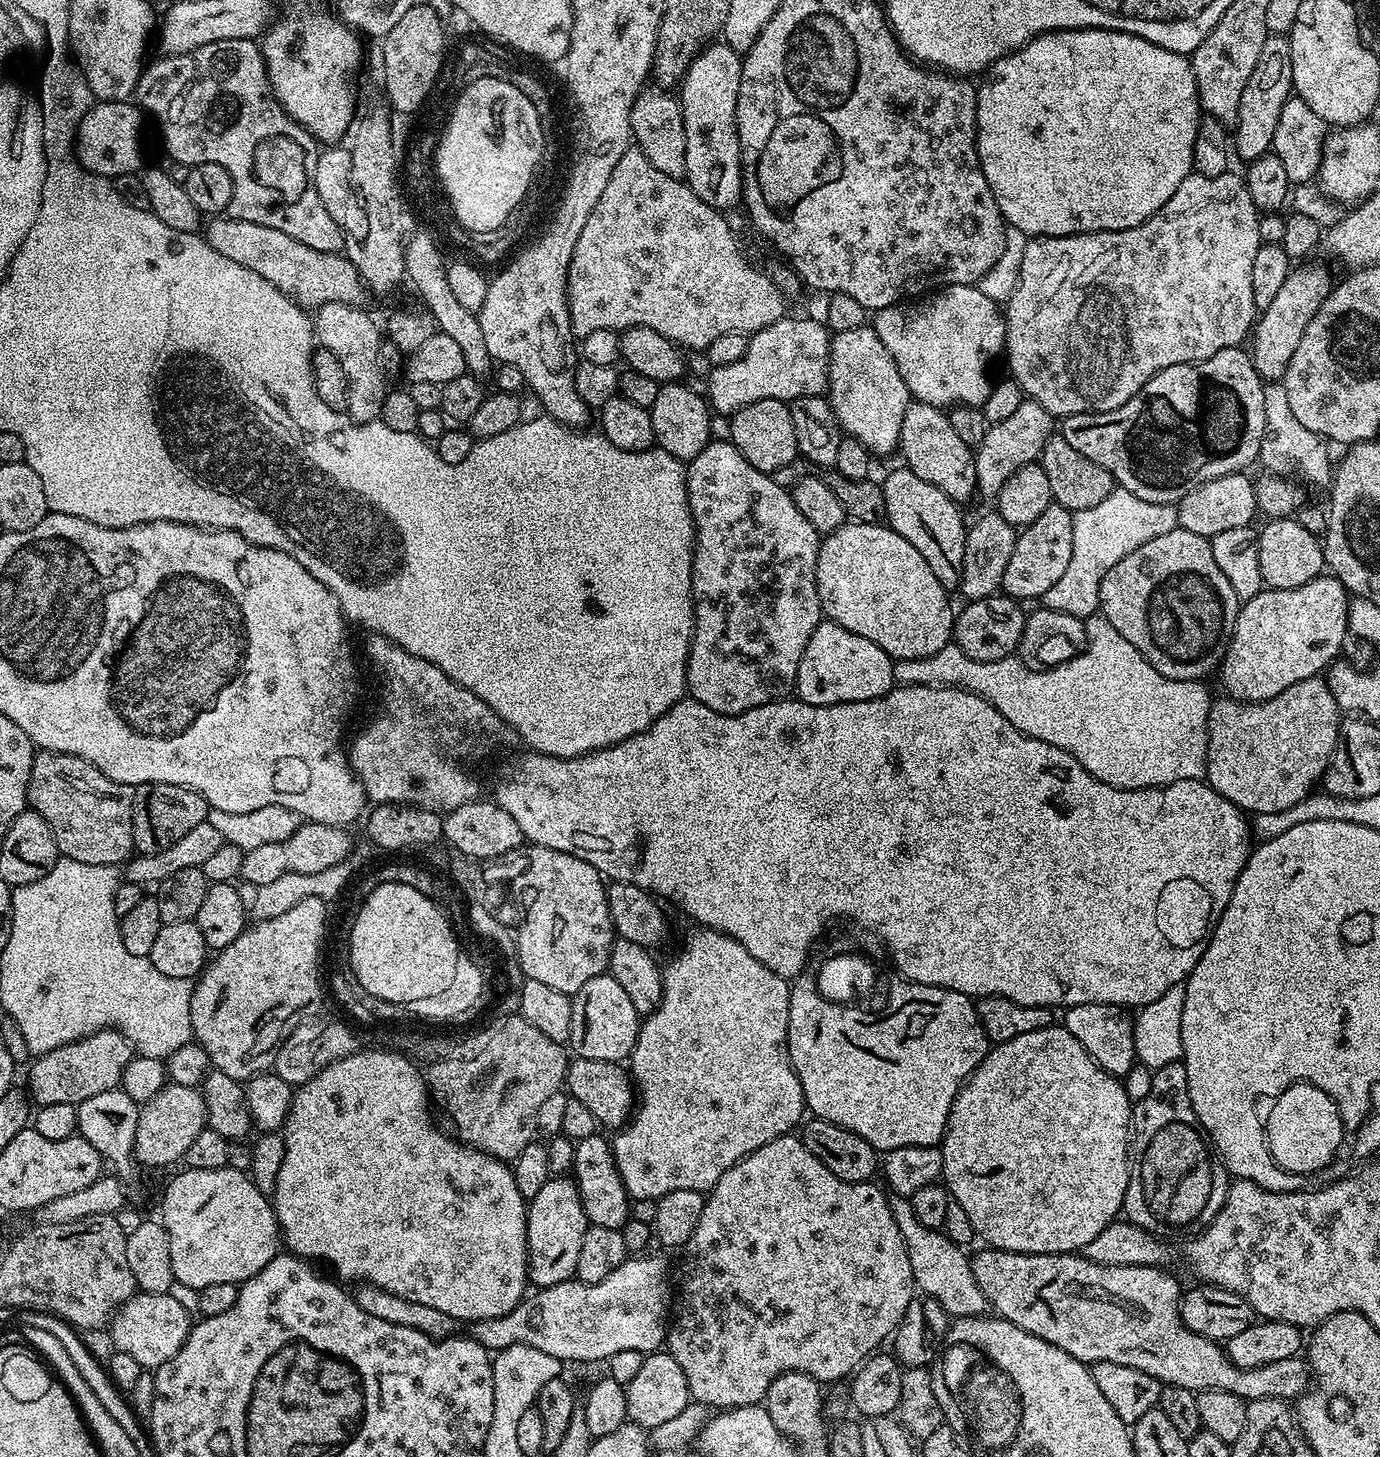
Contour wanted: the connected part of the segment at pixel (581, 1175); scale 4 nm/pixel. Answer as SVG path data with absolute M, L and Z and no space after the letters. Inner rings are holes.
M597 1131L590 1134L590 1138L575 1141L575 1147L570 1176L578 1186L578 1194L582 1198L582 1210L589 1225L623 1228L624 1223L631 1217L633 1201L622 1182L622 1174L618 1174L609 1137L607 1135L604 1137Z

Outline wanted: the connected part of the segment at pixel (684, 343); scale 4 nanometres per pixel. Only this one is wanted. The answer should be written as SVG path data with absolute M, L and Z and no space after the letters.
M633 146L618 158L598 206L586 218L574 258L568 267L568 309L572 331L582 338L590 330L623 330L633 326L650 326L684 350L705 350L716 338L731 332L751 334L785 319L785 293L775 279L748 265L740 253L740 244L719 208L711 208L681 178L662 174Z

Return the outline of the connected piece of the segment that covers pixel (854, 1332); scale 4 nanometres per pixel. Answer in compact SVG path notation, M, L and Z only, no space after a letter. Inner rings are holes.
M789 1134L774 1138L774 1142L766 1142L766 1146L758 1146L746 1158L742 1158L707 1193L702 1218L698 1218L698 1230L688 1239L682 1249L684 1255L684 1273L678 1284L678 1303L670 1320L666 1337L666 1350L682 1366L682 1374L686 1374L688 1395L693 1401L704 1404L709 1410L727 1410L761 1403L768 1395L768 1387L787 1372L810 1374L815 1380L840 1380L851 1377L852 1373L877 1351L876 1348L884 1339L893 1335L903 1316L907 1312L917 1291L914 1274L910 1270L910 1258L906 1254L906 1246L902 1242L902 1234L898 1230L898 1222L894 1222L894 1214L888 1205L885 1189L876 1182L851 1184L842 1182L838 1174L830 1174L810 1150L806 1150L803 1139L799 1135Z

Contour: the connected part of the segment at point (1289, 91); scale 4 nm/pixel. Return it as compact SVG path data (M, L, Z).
M1270 34L1262 45L1262 54L1258 54L1258 63L1242 89L1242 102L1238 102L1238 118L1234 125L1236 152L1244 162L1257 160L1264 156L1274 142L1274 130L1278 127L1278 118L1282 115L1282 106L1286 106L1289 96L1293 95L1292 59L1290 42L1284 34Z

